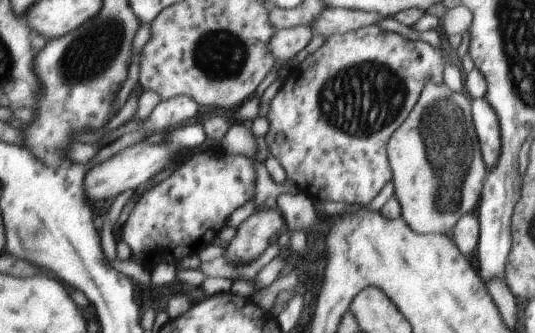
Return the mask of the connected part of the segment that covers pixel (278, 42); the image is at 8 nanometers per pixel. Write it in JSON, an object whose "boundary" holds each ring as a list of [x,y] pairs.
{"boundary":[[[310,25],[279,29],[273,34],[273,40],[269,40],[267,52],[273,54],[275,60],[290,60],[309,44],[313,35]]]}

